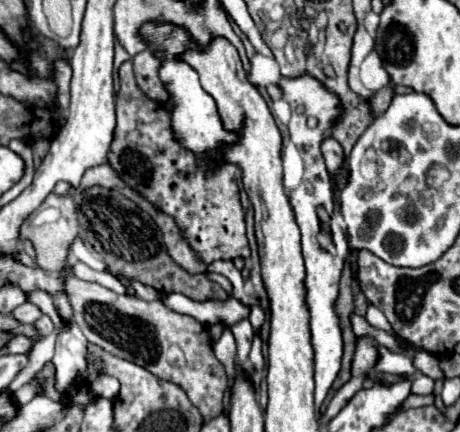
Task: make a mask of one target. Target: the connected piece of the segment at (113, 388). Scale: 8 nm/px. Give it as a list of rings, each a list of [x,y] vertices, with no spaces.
[[[99,375],[92,384],[92,394],[94,396],[102,396],[102,398],[114,398],[120,390],[120,382],[110,375]]]

